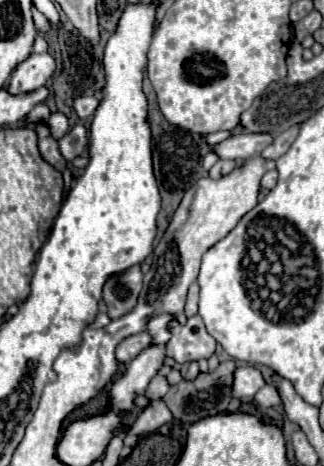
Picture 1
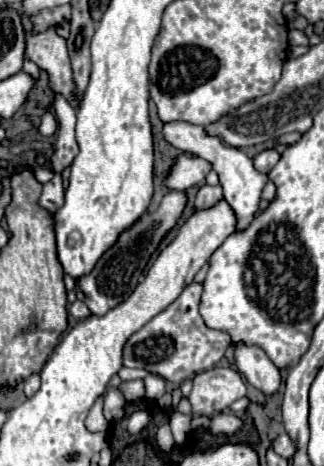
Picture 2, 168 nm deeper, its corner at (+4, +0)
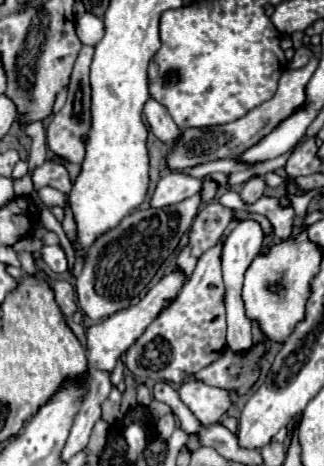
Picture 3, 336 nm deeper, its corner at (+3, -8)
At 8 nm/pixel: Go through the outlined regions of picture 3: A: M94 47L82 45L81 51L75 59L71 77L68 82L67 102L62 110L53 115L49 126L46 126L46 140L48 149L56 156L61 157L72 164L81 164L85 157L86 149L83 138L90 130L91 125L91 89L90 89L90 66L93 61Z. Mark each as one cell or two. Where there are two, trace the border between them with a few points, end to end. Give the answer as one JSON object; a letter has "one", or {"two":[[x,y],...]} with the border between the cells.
{"A":"one"}

